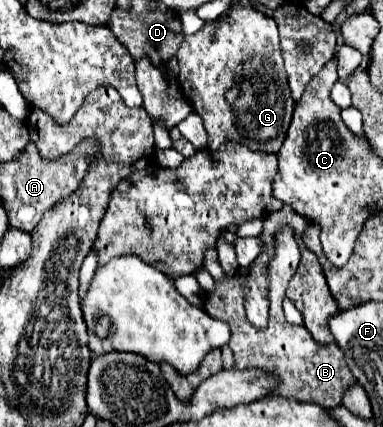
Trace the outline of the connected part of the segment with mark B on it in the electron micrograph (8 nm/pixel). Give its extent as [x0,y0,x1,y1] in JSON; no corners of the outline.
[205,274,355,410]

